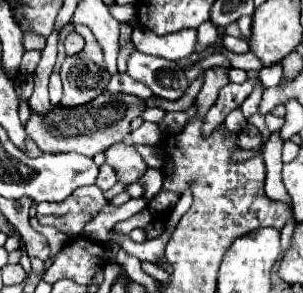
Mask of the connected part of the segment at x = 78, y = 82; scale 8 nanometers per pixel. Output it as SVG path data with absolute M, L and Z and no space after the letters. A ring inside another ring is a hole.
M77 25L75 31L85 39L85 47L81 53L67 57L61 65L59 73L63 79L63 99L59 105L63 107L77 107L93 101L105 91L111 79L103 61L103 51L89 27Z

